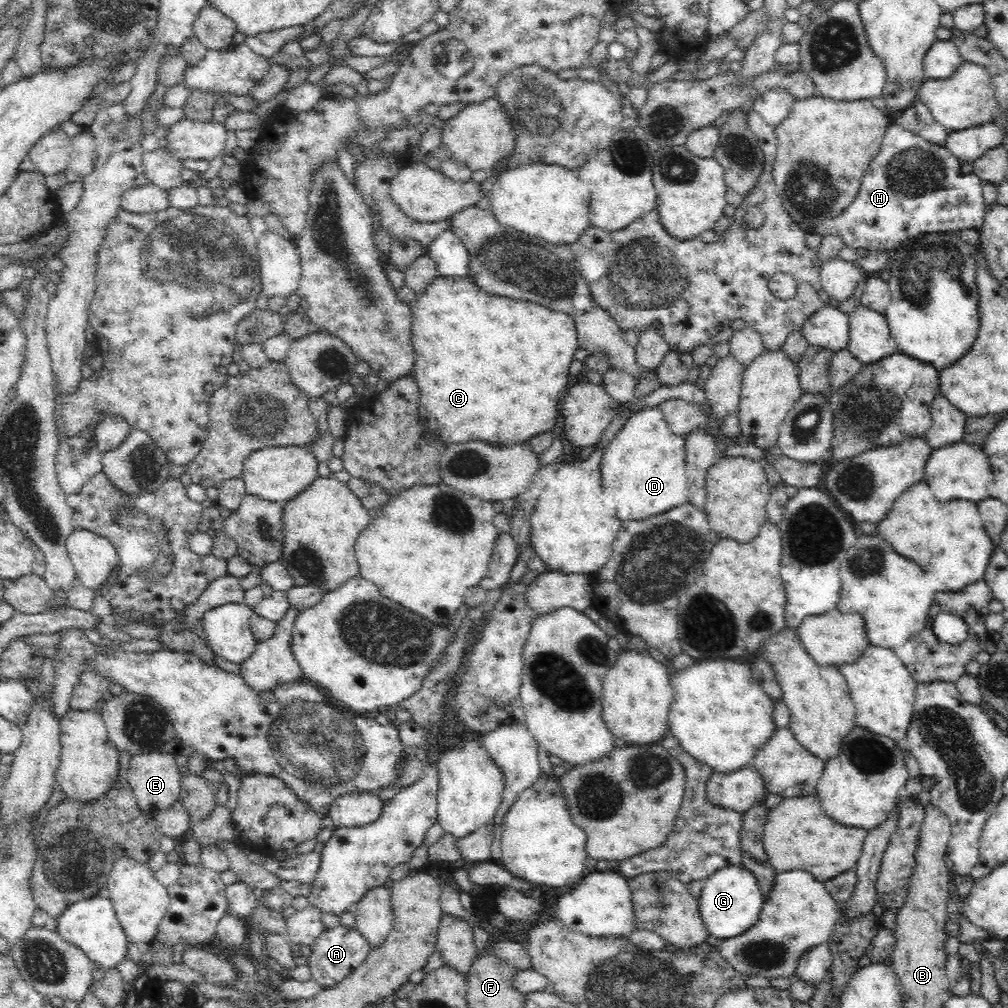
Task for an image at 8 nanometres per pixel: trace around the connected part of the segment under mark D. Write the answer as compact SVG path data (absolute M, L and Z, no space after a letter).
M647 407L630 414L624 426L604 448L600 471L602 485L616 502L618 518L644 520L667 512L688 500L690 479L686 471L686 435L671 432L662 408Z

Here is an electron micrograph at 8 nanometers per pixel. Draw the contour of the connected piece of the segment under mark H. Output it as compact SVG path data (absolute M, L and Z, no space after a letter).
M894 123L887 126L879 153L864 173L856 198L836 218L826 218L813 225L821 235L839 234L844 245L852 249L863 248L868 252L889 253L903 244L932 233L980 230L984 222L987 204L983 197L983 180L976 174L962 173L962 162L945 145L928 142L921 136Z

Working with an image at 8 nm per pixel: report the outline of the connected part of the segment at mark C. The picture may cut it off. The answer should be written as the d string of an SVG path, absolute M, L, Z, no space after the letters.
M440 277L417 294L417 299L411 303L411 339L415 345L418 356L415 360L415 370L412 374L417 382L419 398L419 416L423 424L430 429L435 436L438 436L444 444L464 443L468 440L488 440L494 444L516 445L527 442L532 436L546 432L556 426L562 396L568 388L570 382L570 362L574 360L574 352L580 348L575 320L566 312L554 312L544 305L516 300L507 296L492 295L483 291L477 284L472 284L462 277Z

